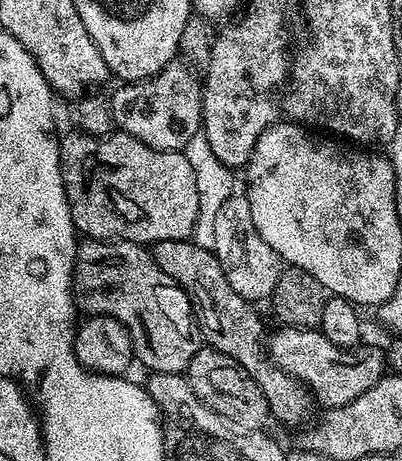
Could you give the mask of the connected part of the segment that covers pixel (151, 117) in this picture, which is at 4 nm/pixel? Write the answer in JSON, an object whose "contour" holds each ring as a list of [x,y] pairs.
{"contour":[[[171,62],[149,80],[118,86],[108,96],[113,127],[161,152],[183,151],[202,127],[202,84],[189,71],[194,73],[185,63]]]}

